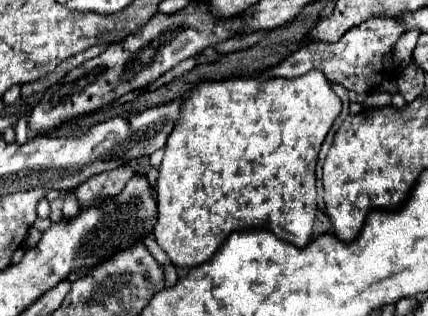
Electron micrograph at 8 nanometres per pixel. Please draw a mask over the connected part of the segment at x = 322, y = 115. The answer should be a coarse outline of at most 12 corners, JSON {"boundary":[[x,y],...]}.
{"boundary":[[322,71],[190,91],[156,243],[202,265],[232,231],[308,245],[342,101]]}

